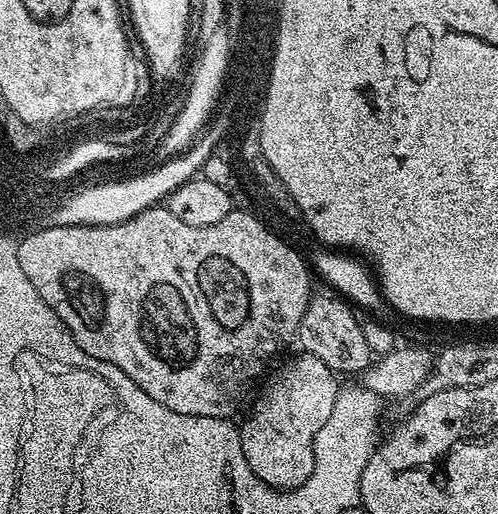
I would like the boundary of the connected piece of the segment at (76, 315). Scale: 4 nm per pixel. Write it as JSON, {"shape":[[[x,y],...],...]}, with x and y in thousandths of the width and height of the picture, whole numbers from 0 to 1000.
{"shape":[[[313,401],[293,405],[241,436],[149,436],[139,440],[131,459],[118,455],[118,475],[90,475],[90,506],[54,506],[62,494],[50,494],[50,541],[66,549],[74,572],[82,572],[114,619],[131,626],[155,673],[163,673],[171,689],[241,716],[251,730],[267,735],[267,743],[275,743],[275,751],[283,751],[283,759],[291,759],[291,767],[299,767],[299,774],[323,782],[323,790],[339,790],[339,798],[355,798],[355,805],[464,813],[478,798],[496,753],[526,728],[536,700],[548,698],[566,681],[568,669],[594,660],[612,595],[629,574],[618,508],[614,514],[596,484],[582,482],[570,461],[554,457],[526,426],[518,426],[522,422],[510,411],[468,409],[444,432],[430,432],[428,440],[378,440],[373,432],[363,432],[363,424],[347,424],[333,401]]]}

